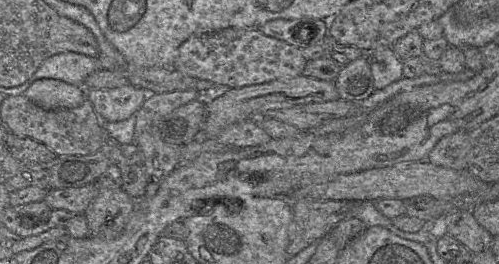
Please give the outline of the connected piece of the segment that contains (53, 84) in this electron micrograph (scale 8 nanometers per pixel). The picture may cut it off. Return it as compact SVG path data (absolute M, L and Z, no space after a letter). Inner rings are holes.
M48 78L38 79L23 94L46 110L76 108L87 99L83 87Z

